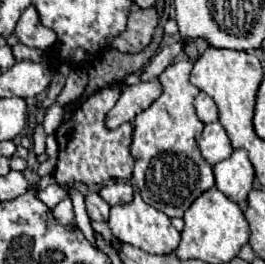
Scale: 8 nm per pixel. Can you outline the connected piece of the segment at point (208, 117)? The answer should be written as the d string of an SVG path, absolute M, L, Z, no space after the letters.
M200 92L194 100L194 108L196 108L196 116L200 118L200 122L204 122L204 124L218 122L218 108L208 94Z

